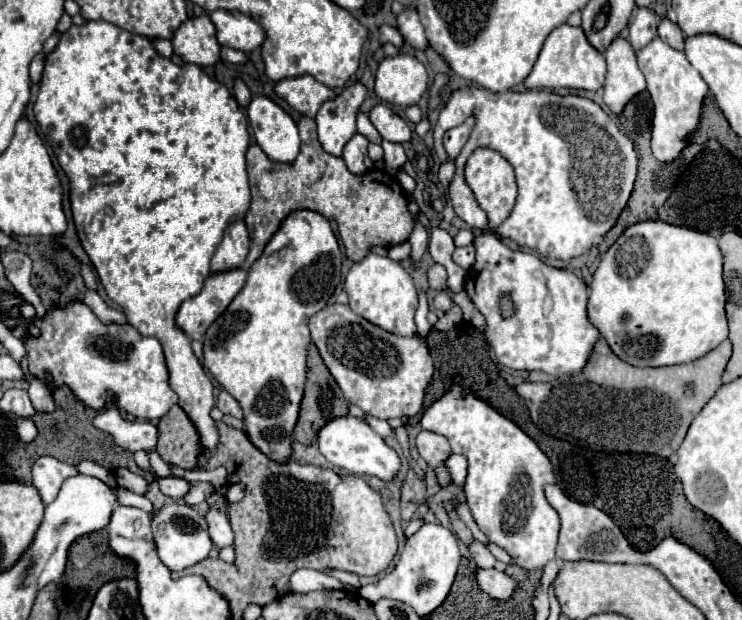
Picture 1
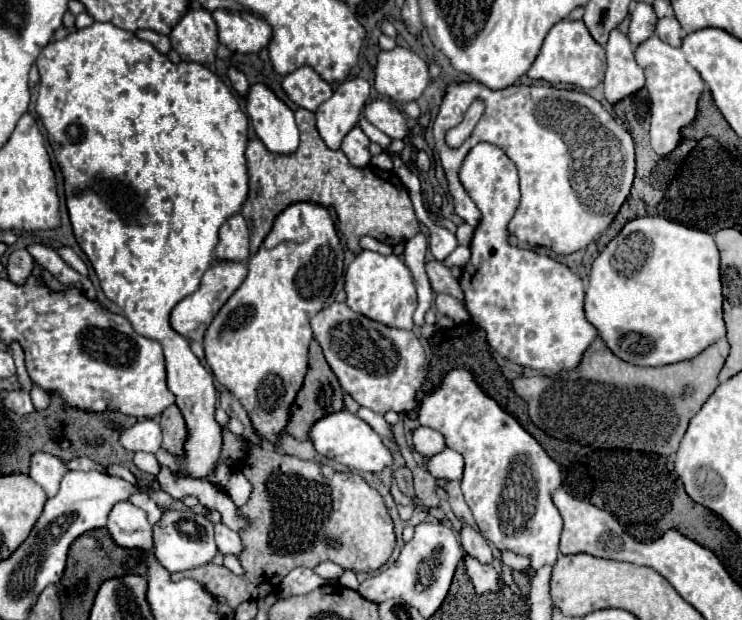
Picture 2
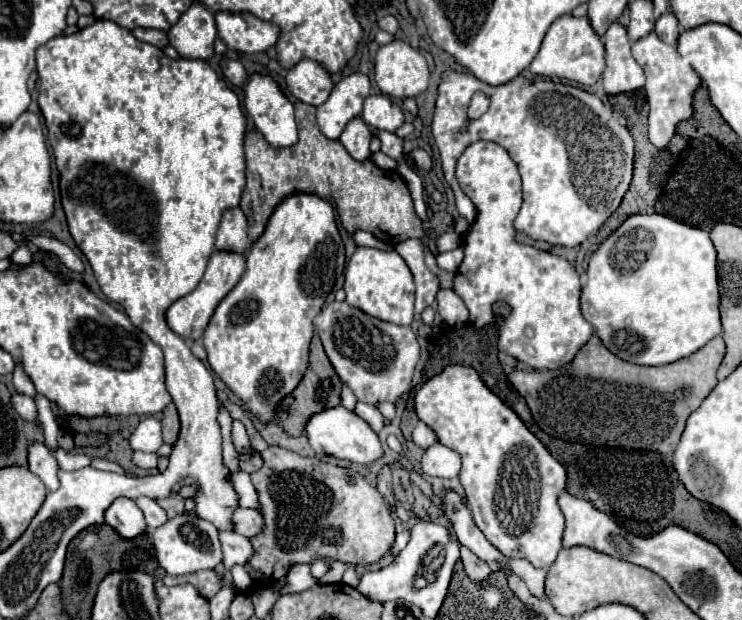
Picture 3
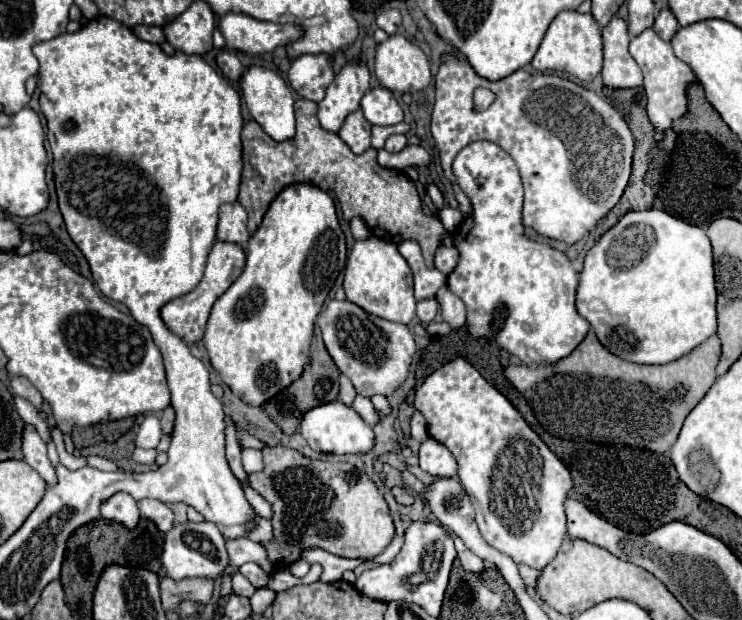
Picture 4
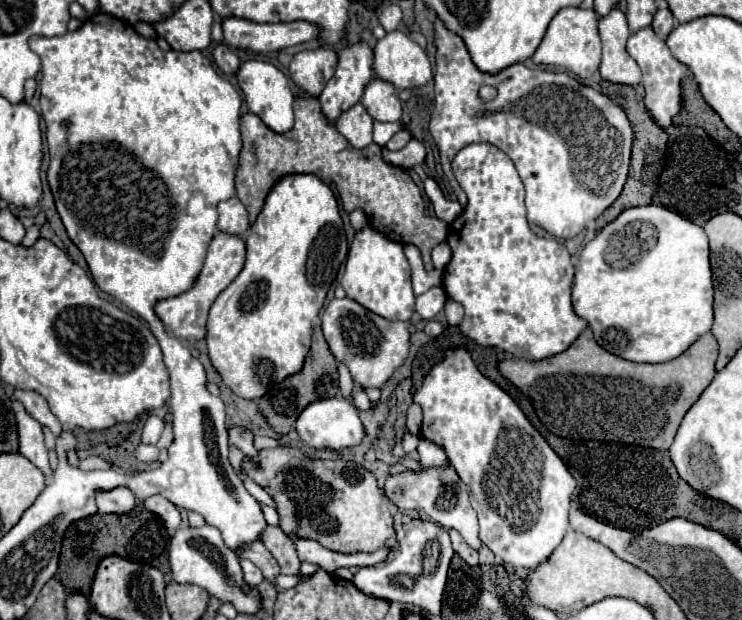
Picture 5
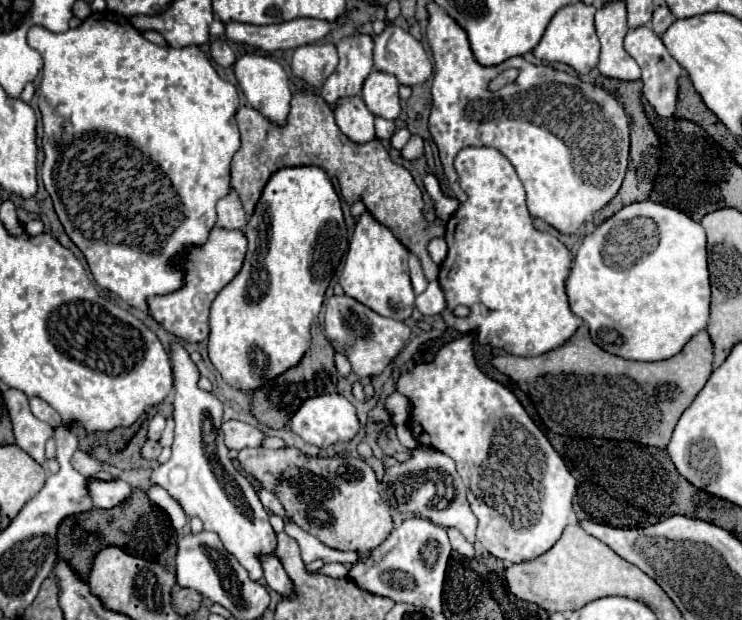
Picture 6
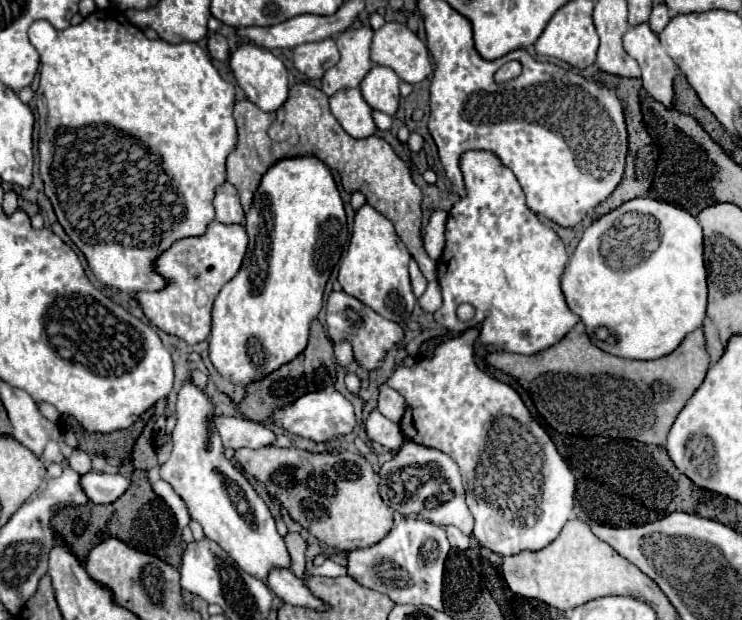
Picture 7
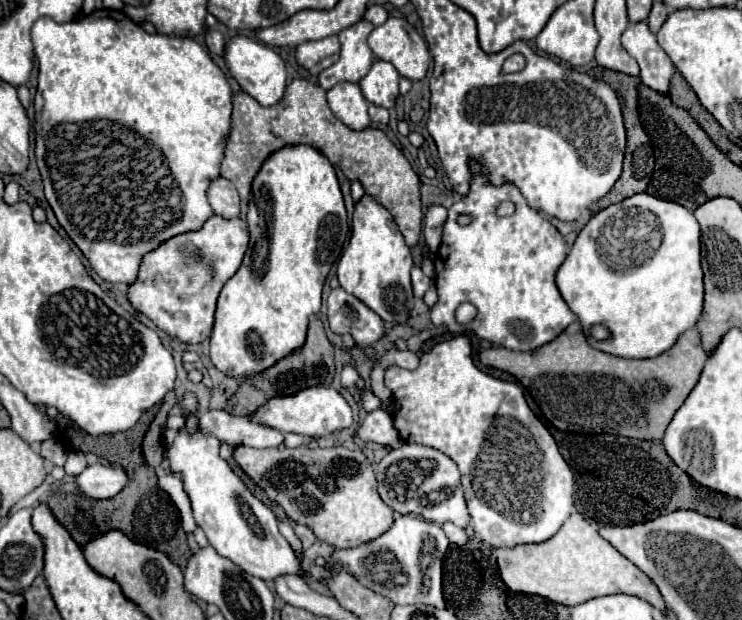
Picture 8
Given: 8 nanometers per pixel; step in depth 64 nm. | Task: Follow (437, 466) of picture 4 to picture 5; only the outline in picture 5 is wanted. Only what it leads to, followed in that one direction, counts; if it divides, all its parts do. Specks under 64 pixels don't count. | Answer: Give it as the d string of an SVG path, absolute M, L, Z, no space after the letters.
M420 440L418 444L418 454L420 454L420 462L422 466L440 466L446 462L446 454L440 446L428 442L428 440Z

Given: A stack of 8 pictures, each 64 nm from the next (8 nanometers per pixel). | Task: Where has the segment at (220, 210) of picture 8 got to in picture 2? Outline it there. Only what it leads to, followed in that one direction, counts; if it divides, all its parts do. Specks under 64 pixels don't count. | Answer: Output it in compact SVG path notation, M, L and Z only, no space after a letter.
M240 212L232 214L220 228L216 244L216 258L218 260L240 260L246 262L250 256L250 240L248 240L248 226Z

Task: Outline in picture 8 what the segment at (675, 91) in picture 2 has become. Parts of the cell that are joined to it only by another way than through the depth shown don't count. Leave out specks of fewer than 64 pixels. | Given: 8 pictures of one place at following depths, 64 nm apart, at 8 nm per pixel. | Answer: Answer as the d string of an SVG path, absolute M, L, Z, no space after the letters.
M630 24L622 34L622 46L630 56L636 58L642 82L652 90L666 94L670 78L674 74L674 64L670 62L668 54L658 46L656 36L648 30L648 24Z

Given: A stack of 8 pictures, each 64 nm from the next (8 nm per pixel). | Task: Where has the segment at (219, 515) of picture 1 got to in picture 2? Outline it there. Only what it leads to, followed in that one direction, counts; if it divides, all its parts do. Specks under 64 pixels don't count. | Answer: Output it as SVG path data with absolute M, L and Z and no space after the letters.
M222 522L220 524L214 524L214 530L216 530L216 546L218 550L226 556L226 554L234 554L236 558L244 552L244 544L240 540L240 534L238 532L232 532L228 526L224 526Z

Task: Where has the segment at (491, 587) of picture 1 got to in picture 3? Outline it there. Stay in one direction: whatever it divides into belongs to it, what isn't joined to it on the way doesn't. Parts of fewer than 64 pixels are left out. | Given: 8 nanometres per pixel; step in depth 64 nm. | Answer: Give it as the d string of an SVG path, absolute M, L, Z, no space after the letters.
M460 546L460 556L462 556L462 562L464 562L464 570L472 580L482 582L490 576L490 572L492 572L490 566L486 562L482 562L476 554L472 554L468 548Z

